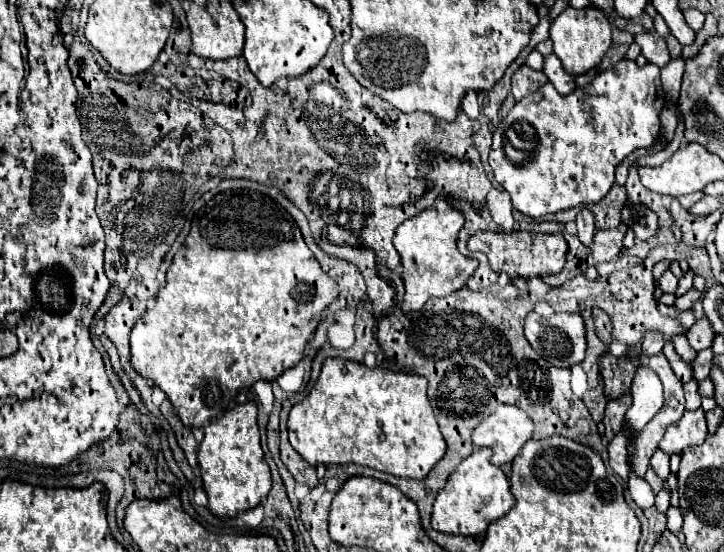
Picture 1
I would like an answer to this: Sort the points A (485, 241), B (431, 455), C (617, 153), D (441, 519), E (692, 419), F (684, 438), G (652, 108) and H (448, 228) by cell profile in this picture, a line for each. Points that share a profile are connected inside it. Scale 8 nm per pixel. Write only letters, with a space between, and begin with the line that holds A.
A
B
C G
D
E F
H

